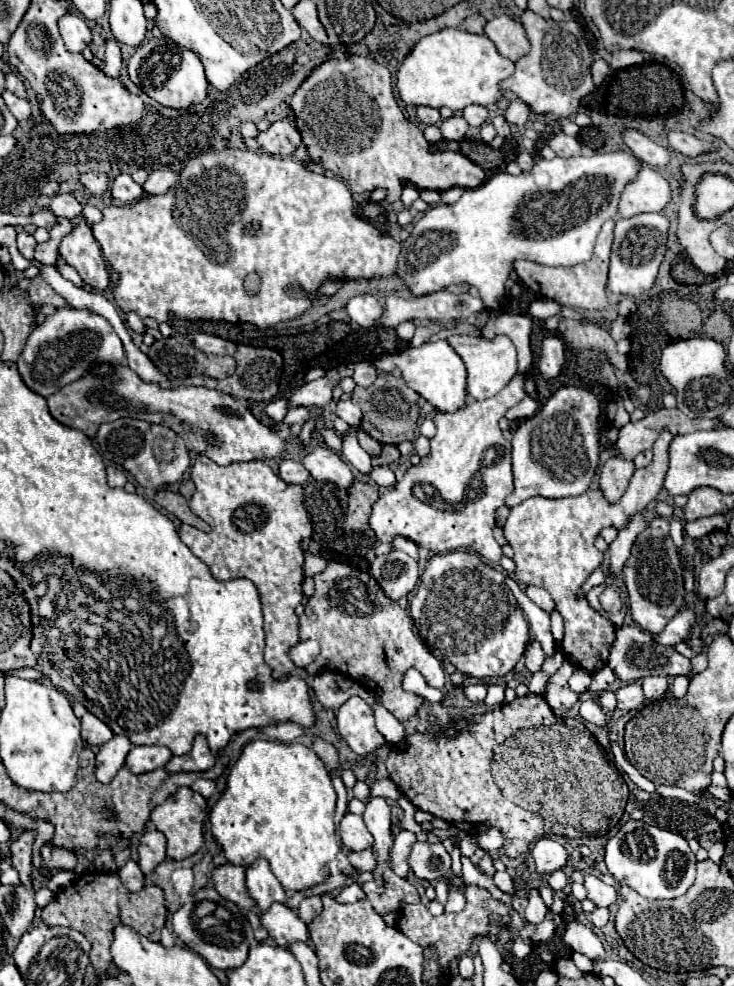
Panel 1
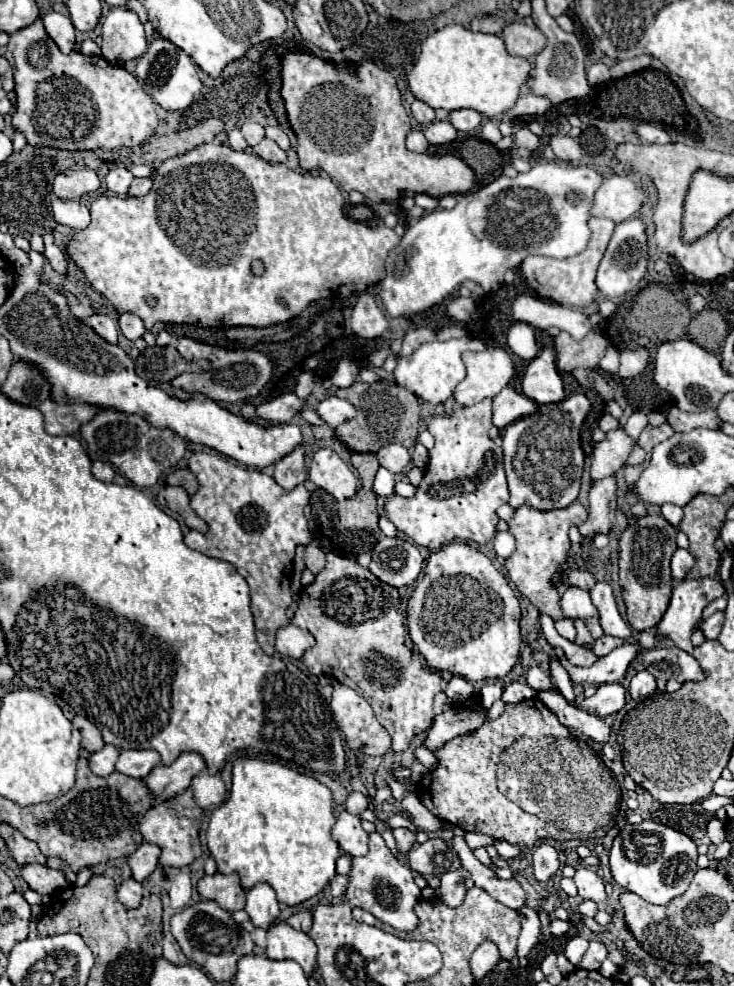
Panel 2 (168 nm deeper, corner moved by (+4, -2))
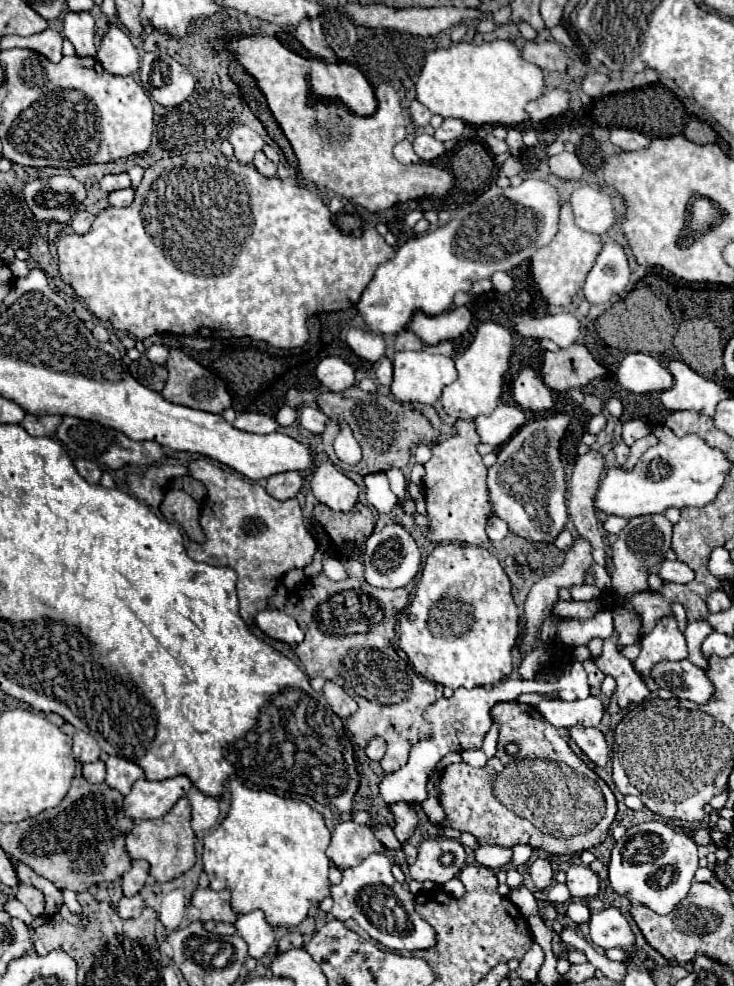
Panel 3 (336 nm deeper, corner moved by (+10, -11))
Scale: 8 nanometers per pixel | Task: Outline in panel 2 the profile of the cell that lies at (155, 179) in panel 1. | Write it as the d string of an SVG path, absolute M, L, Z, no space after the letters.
M149 177L147 179L133 179L133 183L129 187L129 195L133 195L133 197L143 197L149 191L151 191L151 179Z

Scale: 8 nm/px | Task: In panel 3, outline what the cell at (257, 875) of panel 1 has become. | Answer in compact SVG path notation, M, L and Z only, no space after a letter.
M251 910L247 914L239 914L235 928L247 942L249 956L253 956L253 958L265 956L275 942L275 930L265 920L265 914L261 910Z

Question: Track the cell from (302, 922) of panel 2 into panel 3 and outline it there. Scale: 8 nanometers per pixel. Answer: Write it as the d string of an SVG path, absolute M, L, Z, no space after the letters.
M287 932L281 940L279 940L279 946L277 950L279 952L285 952L289 948L301 948L303 946L303 936L299 932Z

